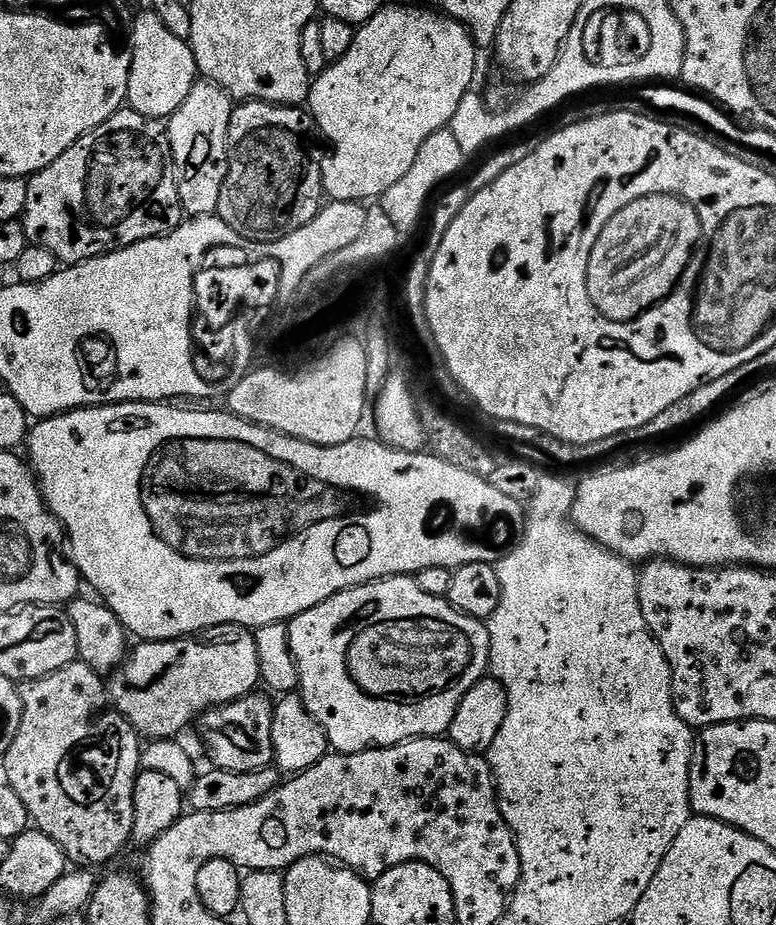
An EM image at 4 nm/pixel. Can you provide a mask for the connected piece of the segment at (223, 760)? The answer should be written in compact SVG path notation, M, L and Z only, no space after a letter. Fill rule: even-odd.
M253 694L244 696L241 700L235 700L224 704L220 708L210 708L198 721L200 736L208 743L208 756L215 767L231 772L253 772L259 768L267 768L273 763L272 754L272 709L273 701L267 695Z

